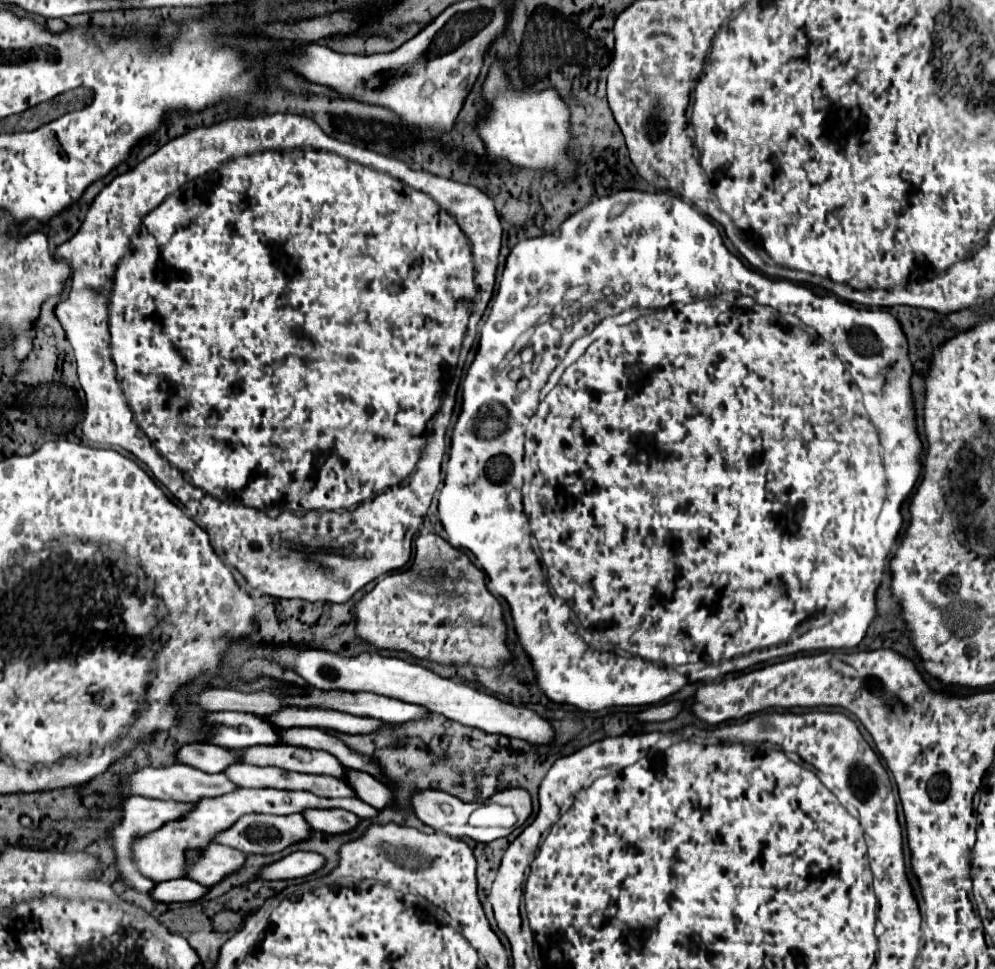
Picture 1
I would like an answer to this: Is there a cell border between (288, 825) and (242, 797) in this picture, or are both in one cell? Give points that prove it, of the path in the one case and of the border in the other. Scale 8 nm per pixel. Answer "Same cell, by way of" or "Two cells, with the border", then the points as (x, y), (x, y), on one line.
Two cells, with the border (212, 842), (212, 837), (215, 837), (216, 833), (230, 828), (241, 816), (248, 813), (278, 815), (301, 813)

